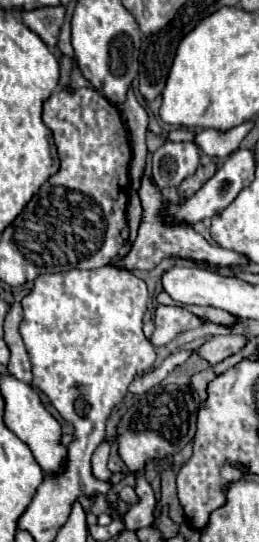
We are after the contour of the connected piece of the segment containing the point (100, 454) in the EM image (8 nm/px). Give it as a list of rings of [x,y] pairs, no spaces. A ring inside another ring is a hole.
[[[104,441],[104,443],[98,445],[98,449],[96,449],[94,455],[92,455],[92,473],[94,473],[94,477],[100,479],[100,481],[110,481],[110,477],[112,477],[112,473],[110,473],[108,467],[106,467],[108,453],[110,453],[110,443]]]

